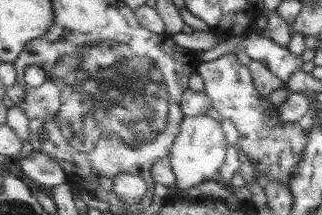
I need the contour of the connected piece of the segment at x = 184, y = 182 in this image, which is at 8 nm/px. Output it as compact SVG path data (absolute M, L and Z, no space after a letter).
M206 114L197 117L185 116L169 155L176 173L176 187L179 190L188 190L204 181L216 181L217 173L227 159L227 145L230 143L225 139L221 122Z

